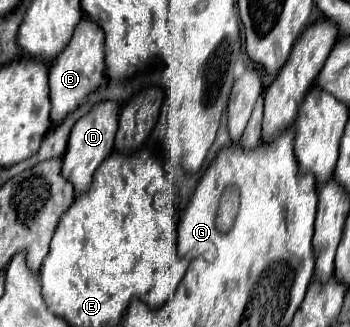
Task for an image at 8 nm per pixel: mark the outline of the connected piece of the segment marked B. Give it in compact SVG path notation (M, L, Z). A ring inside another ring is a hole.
M86 17L76 27L76 33L72 35L72 41L68 43L68 49L52 61L48 71L48 85L50 85L50 121L52 125L58 125L66 119L68 113L78 109L84 99L104 81L104 33L92 25Z

